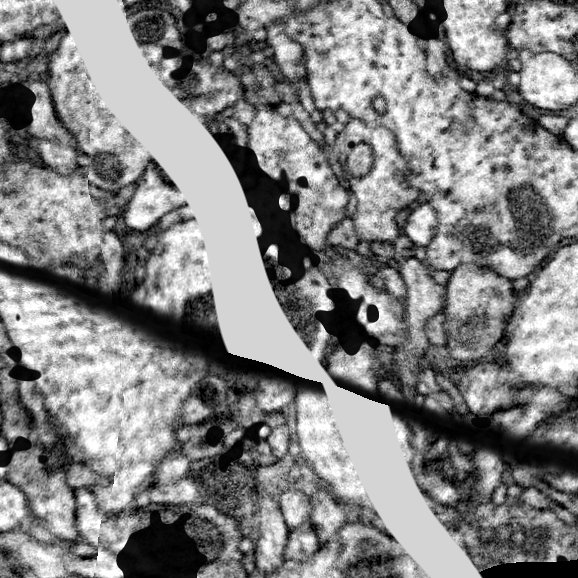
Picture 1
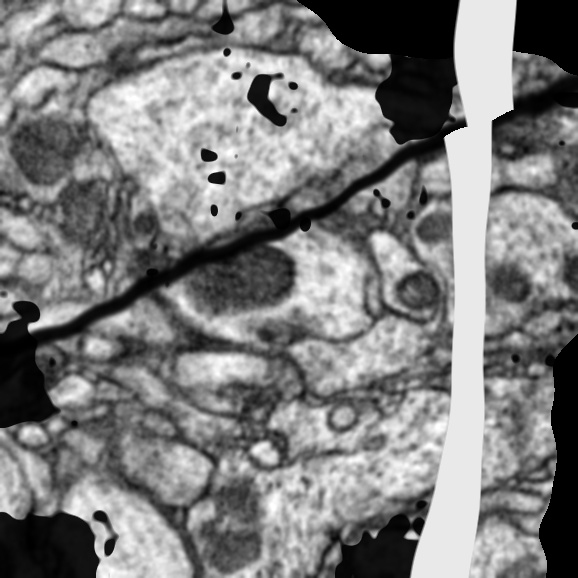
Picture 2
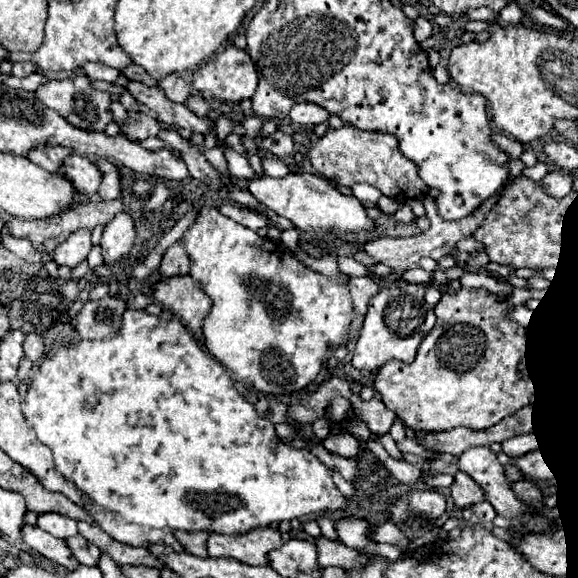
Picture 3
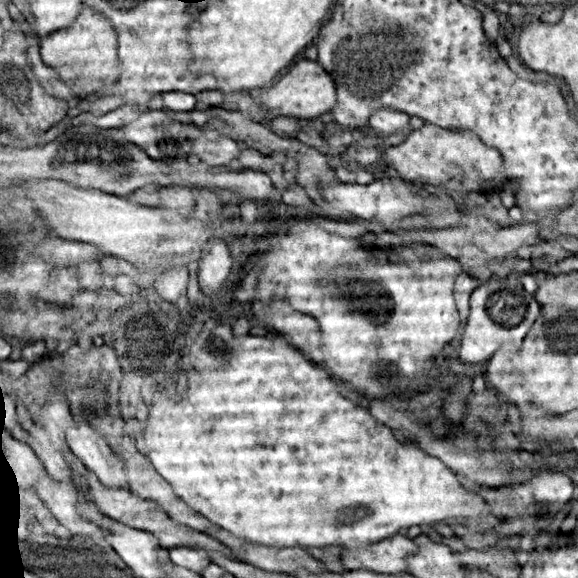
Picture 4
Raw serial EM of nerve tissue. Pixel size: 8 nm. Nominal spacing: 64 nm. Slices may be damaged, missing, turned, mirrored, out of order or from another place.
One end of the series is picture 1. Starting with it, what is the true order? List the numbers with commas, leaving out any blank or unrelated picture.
1, 2, 4, 3

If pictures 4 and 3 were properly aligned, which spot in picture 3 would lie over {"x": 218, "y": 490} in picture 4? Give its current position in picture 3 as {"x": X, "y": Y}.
{"x": 95, "y": 463}

